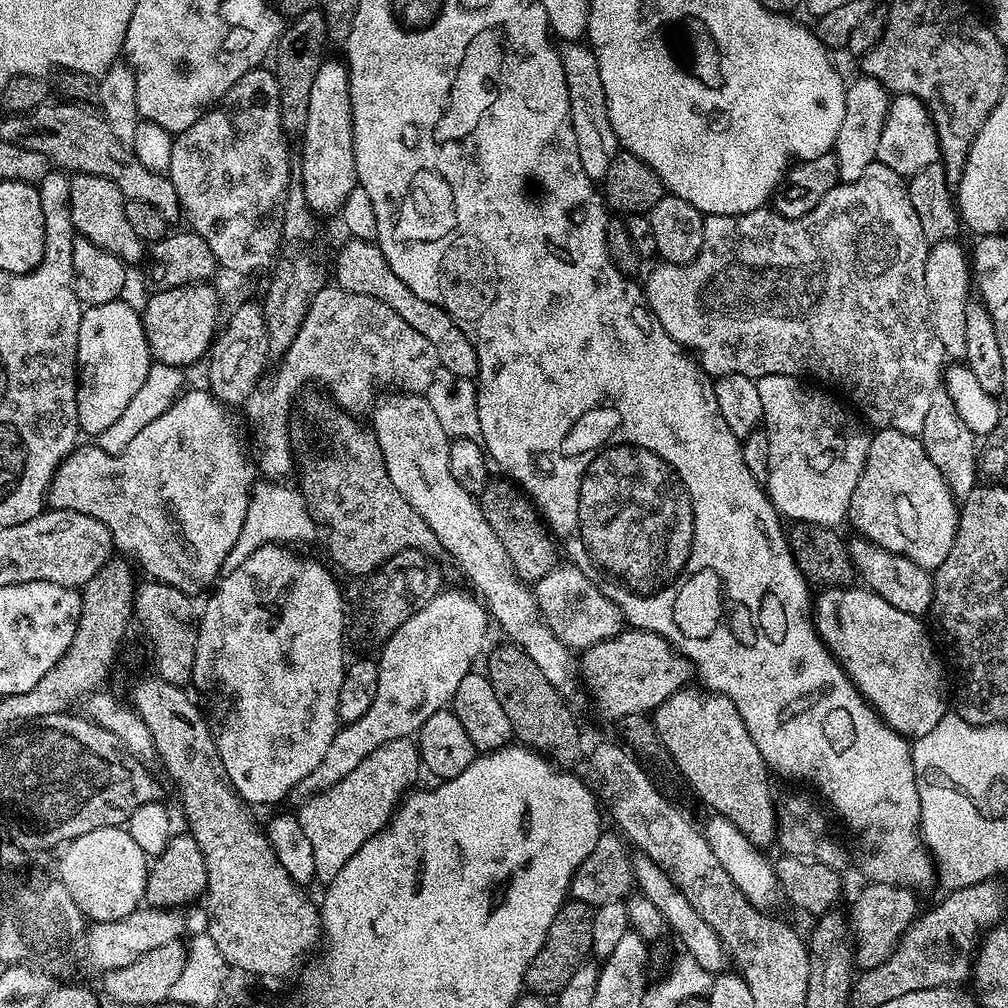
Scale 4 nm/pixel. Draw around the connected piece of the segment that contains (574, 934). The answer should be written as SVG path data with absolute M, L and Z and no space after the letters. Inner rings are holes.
M567 899L558 910L554 922L550 922L550 930L546 934L546 942L542 942L542 950L528 963L524 975L524 987L532 994L557 994L562 991L574 972L589 959L592 950L590 926L593 909L581 900Z

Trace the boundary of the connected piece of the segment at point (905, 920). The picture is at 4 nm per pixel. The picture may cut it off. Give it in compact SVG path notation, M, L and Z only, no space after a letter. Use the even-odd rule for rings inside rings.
M875 882L865 883L865 888L856 896L856 901L852 904L850 911L850 935L854 941L854 964L857 969L863 970L873 968L890 954L896 951L900 941L904 938L904 931L907 930L918 916L918 907L916 908L917 893L911 888L900 888L896 884L878 884Z

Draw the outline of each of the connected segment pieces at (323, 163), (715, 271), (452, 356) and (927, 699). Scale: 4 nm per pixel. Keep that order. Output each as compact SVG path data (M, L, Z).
M325 59L320 65L318 74L314 74L314 86L310 86L310 114L306 114L302 139L304 145L300 148L298 178L306 194L306 202L317 214L339 213L350 190L358 187L352 137L350 82L348 65L343 59Z
M877 162L866 166L866 174L862 174L862 178L849 184L837 184L834 190L830 190L830 194L826 194L826 198L822 198L822 202L818 202L818 206L814 206L814 210L810 210L810 214L802 214L802 218L791 220L773 212L768 206L737 216L705 216L704 241L700 253L689 264L657 263L657 268L649 274L648 284L645 283L643 289L648 305L658 322L662 322L666 334L670 334L670 338L674 338L689 353L694 354L709 377L742 374L759 378L782 374L797 378L813 376L816 379L813 381L816 382L829 380L837 388L837 393L845 392L860 407L859 415L873 429L902 430L902 434L919 437L922 422L926 422L926 414L930 410L930 402L942 387L946 367L944 347L934 334L926 298L926 258L929 247L930 241L922 234L922 222L918 222L918 214L914 214L905 177L894 174L890 166Z
M349 239L347 243L348 245L336 256L335 287L345 288L347 292L354 294L366 294L370 298L378 298L383 304L390 306L390 310L394 310L394 314L398 314L402 322L410 322L414 330L426 334L430 346L434 346L434 354L438 354L440 367L450 370L450 374L475 377L478 370L478 354L470 338L462 334L456 319L446 314L446 310L434 306L434 302L418 298L418 294L414 294L414 290L410 290L410 286L406 286L406 282L402 282L402 278L398 278L394 270L390 270L390 262L386 262L379 244L371 240L353 239Z
M828 586L823 591L824 593L814 600L814 627L820 635L820 641L852 679L852 685L864 695L864 699L875 708L885 724L901 736L915 738L930 734L930 730L934 730L934 726L942 722L946 708L943 698L940 697L941 657L935 647L932 649L924 645L921 621L898 610L898 606L890 606L886 598L882 598L877 592L868 591L863 586Z

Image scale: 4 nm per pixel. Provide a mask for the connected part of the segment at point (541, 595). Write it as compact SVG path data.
M571 562L557 563L541 580L535 581L534 595L549 630L571 650L587 650L623 631L624 619L616 604Z

